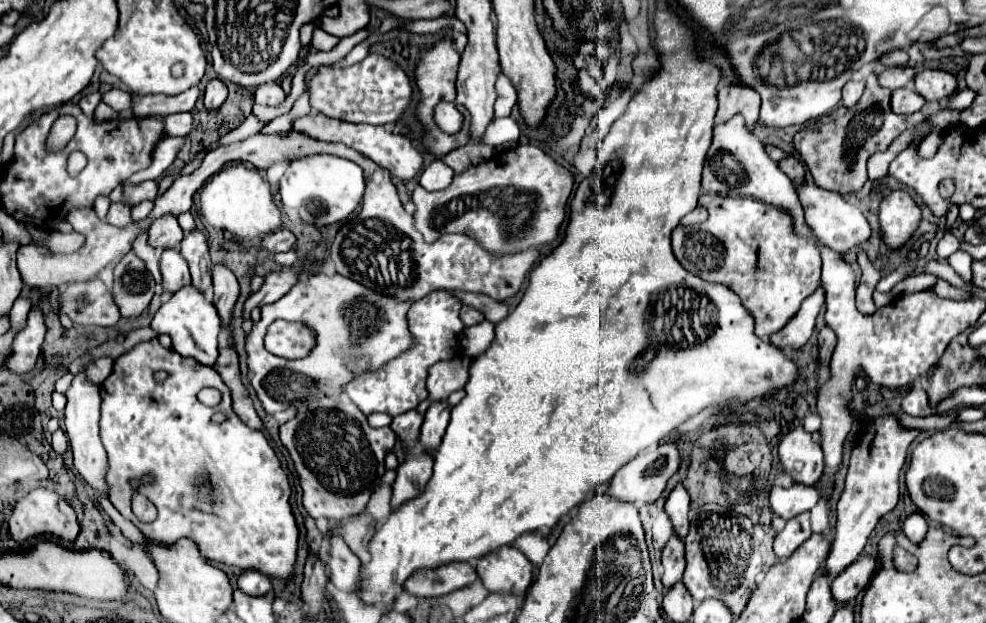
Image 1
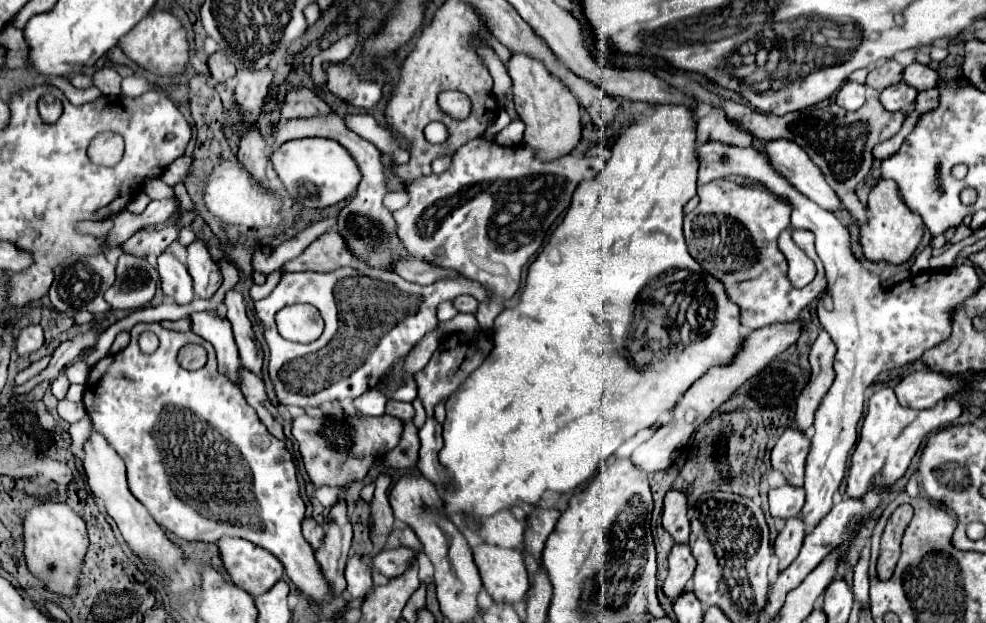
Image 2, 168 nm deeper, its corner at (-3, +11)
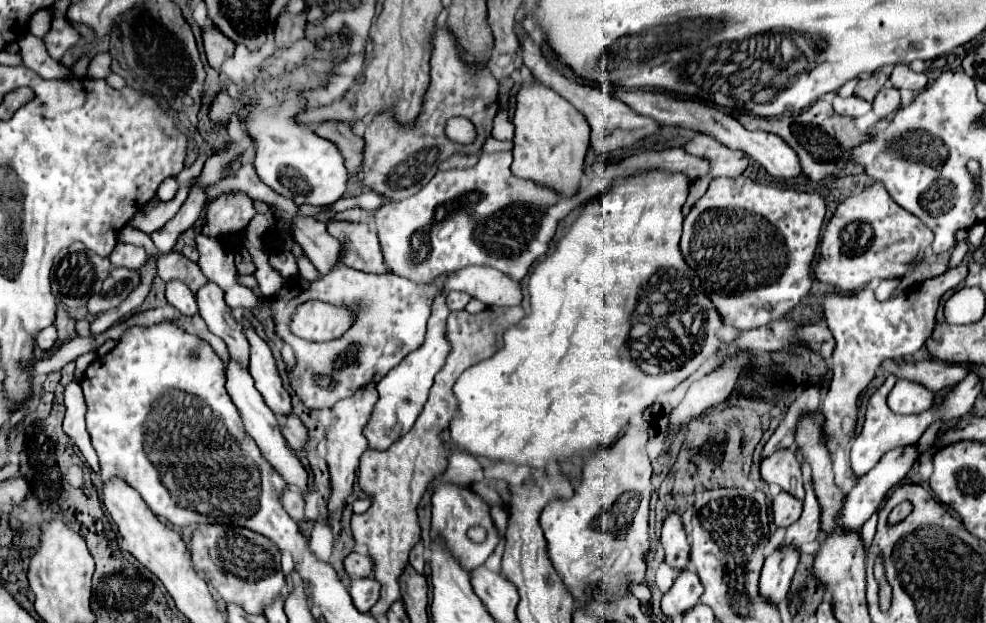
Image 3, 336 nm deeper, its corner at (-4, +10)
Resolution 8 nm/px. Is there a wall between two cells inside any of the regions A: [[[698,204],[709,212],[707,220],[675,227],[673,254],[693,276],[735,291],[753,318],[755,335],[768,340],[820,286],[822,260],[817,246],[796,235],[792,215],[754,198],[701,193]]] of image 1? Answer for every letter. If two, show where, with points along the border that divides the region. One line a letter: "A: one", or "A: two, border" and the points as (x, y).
A: one

